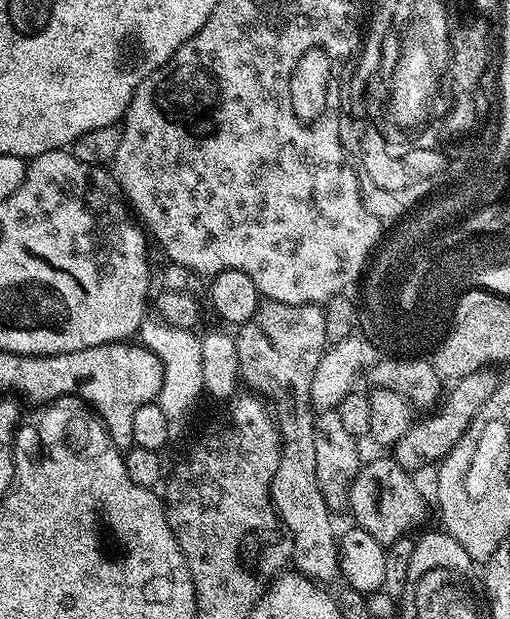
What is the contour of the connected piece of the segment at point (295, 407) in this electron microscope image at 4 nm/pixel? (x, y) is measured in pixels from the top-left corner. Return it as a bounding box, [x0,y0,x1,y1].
[239,299,340,582]

